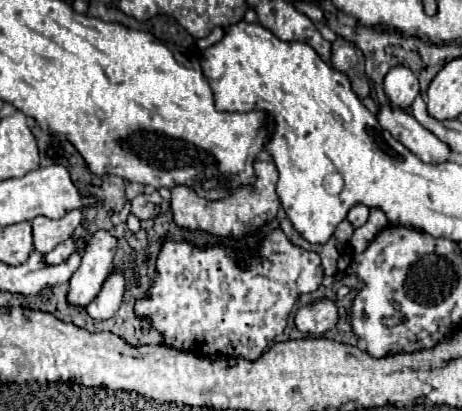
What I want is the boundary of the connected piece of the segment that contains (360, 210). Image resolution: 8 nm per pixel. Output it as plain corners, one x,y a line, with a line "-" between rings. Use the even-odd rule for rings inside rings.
355,204
351,210
349,210
349,214
347,214
347,220
357,228
357,226
361,226
361,224
365,224
365,220
367,220
367,216
369,216
369,208
365,206
365,204

